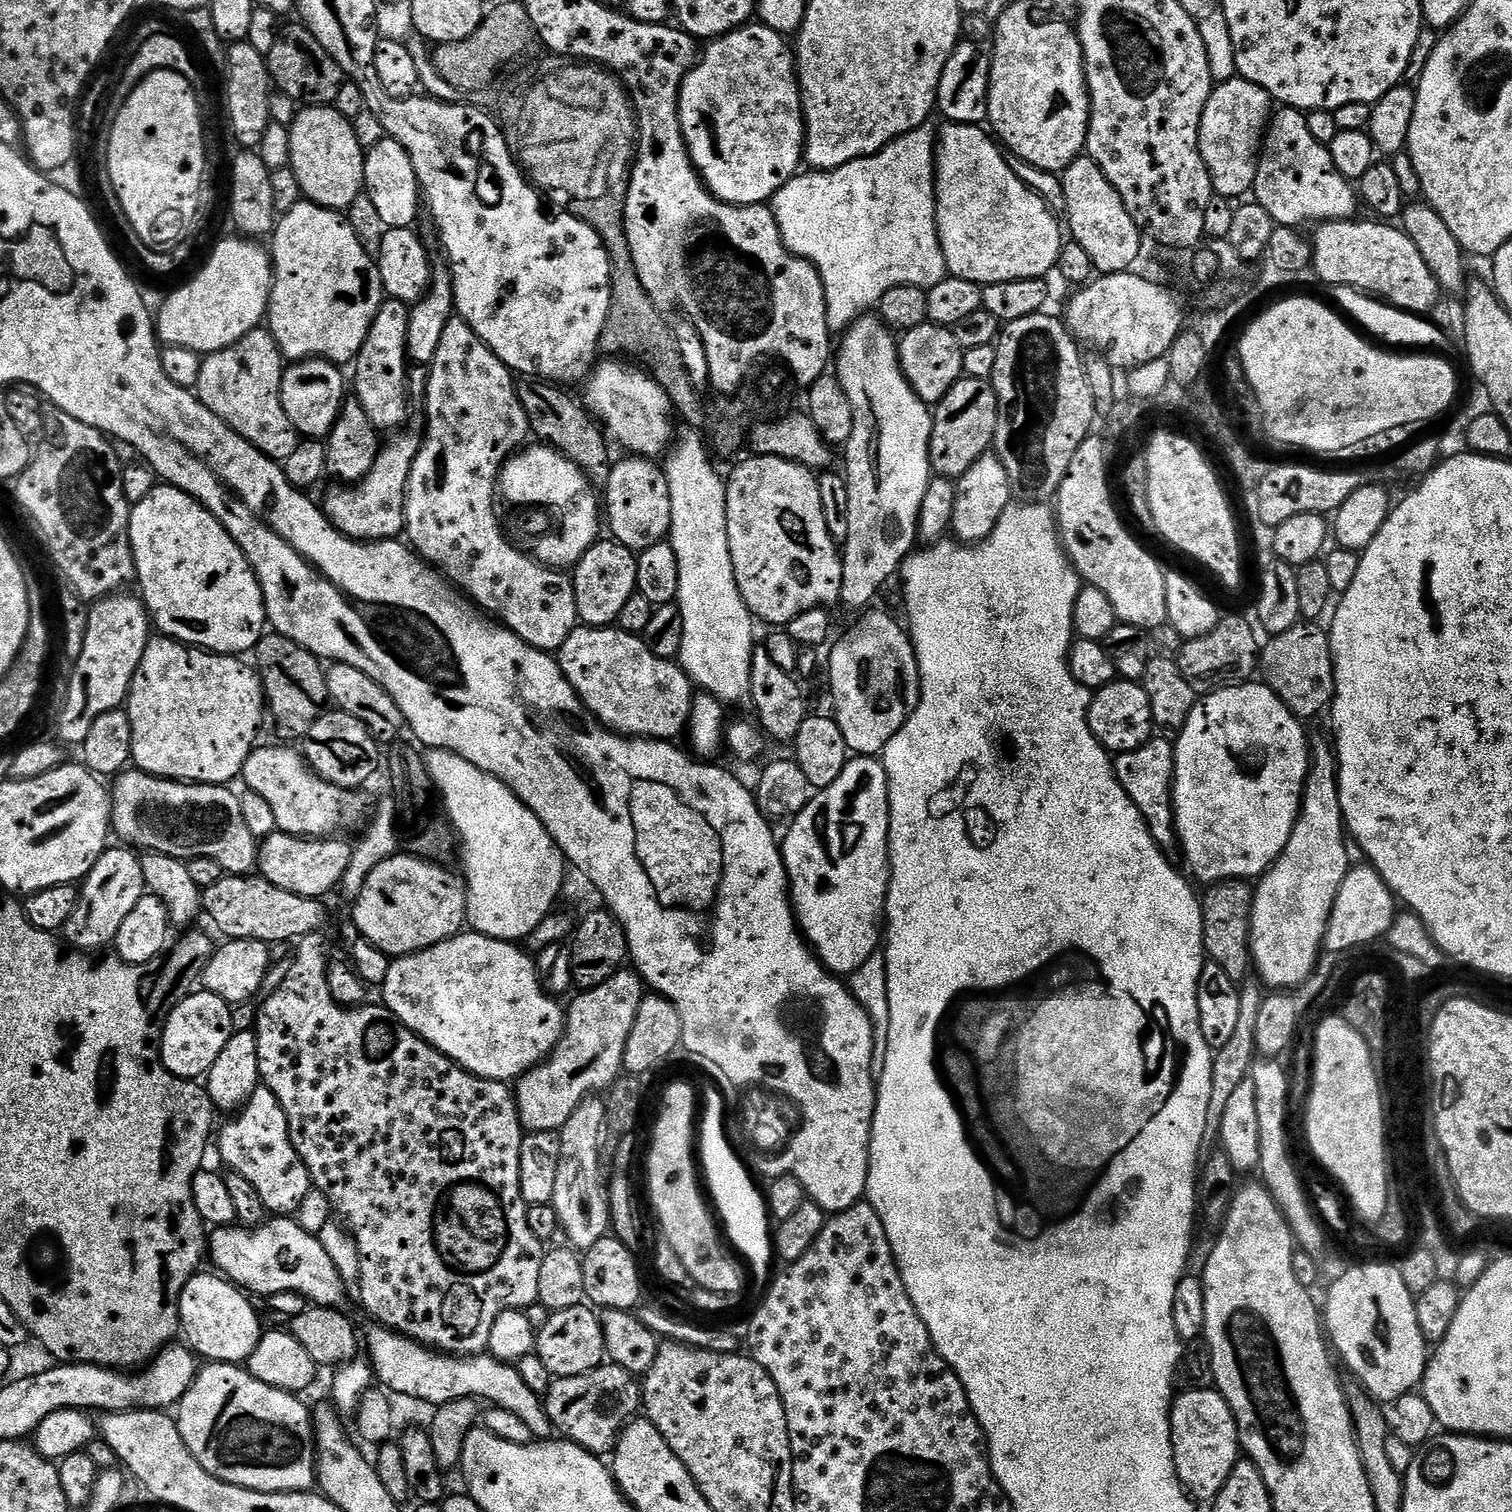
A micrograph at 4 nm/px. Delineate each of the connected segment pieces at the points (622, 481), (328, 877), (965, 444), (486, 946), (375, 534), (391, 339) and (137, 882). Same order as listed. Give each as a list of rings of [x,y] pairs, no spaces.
[[[624,458],[616,460],[608,475],[608,483],[602,488],[602,504],[606,509],[606,528],[611,539],[626,546],[637,554],[645,552],[650,546],[661,543],[671,533],[670,522],[670,486],[664,477],[663,467],[648,458]]]
[[[277,830],[259,841],[256,868],[259,875],[278,890],[319,900],[327,897],[327,892],[335,893],[339,889],[340,880],[346,874],[346,866],[350,866],[353,845],[340,839],[344,838],[291,836]]]
[[[961,378],[935,405],[932,426],[928,433],[928,463],[940,478],[959,478],[992,448],[994,430],[998,422],[996,391],[986,380]]]
[[[471,930],[461,931],[459,936],[452,936],[448,940],[438,942],[421,952],[411,952],[408,956],[397,956],[389,963],[388,973],[382,985],[384,991],[383,1007],[388,1008],[403,1024],[416,1036],[421,1036],[427,1044],[431,1044],[443,1056],[448,1056],[467,1072],[474,1073],[481,1080],[498,1080],[501,1082],[516,1082],[527,1074],[531,1068],[536,1067],[556,1048],[556,1043],[564,1033],[565,1009],[560,1008],[561,1001],[549,994],[536,971],[536,960],[519,943],[510,940],[499,940],[483,936],[481,932]]]
[[[411,424],[383,441],[376,460],[363,480],[355,486],[341,487],[341,492],[332,492],[328,501],[323,501],[324,514],[330,523],[351,540],[395,540],[404,532],[404,492],[408,489],[410,470],[422,443],[421,425],[419,428]]]
[[[385,299],[370,326],[370,334],[366,334],[366,342],[354,361],[355,399],[363,405],[366,414],[370,414],[370,422],[374,422],[376,431],[380,434],[388,434],[399,429],[409,419],[407,416],[408,400],[410,401],[408,391],[410,361],[406,350],[409,311],[409,305],[402,303],[401,300]]]
[[[109,846],[104,853],[94,862],[90,874],[84,877],[79,885],[80,897],[74,906],[74,914],[66,922],[62,933],[63,939],[76,950],[104,950],[115,941],[122,922],[134,906],[146,894],[144,875],[142,874],[142,862],[131,847]]]

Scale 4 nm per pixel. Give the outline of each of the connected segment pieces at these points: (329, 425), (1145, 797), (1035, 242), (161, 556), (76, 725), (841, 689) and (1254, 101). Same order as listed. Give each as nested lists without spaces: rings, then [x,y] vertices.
[[[319,358],[292,362],[285,367],[282,378],[282,402],[286,418],[304,438],[324,438],[331,432],[346,399],[344,376],[337,365]]]
[[[1164,734],[1153,735],[1152,739],[1147,740],[1142,746],[1138,746],[1138,750],[1119,753],[1113,759],[1112,769],[1122,786],[1122,790],[1126,790],[1130,802],[1134,802],[1138,806],[1154,842],[1160,848],[1171,850],[1171,848],[1175,849],[1178,844],[1176,815],[1172,809],[1172,783],[1176,781],[1176,749],[1171,739],[1167,740],[1166,737],[1160,735]]]
[[[951,122],[945,123],[943,126],[945,128],[939,129],[936,141],[936,225],[938,226],[942,254],[946,258],[948,276],[957,276],[966,282],[974,282],[981,286],[998,282],[1014,282],[1015,280],[1038,280],[1047,277],[1049,275],[1047,272],[1051,273],[1055,269],[1060,257],[1062,243],[1060,228],[1062,232],[1062,224],[1061,221],[1060,224],[1056,221],[1059,220],[1057,213],[1050,211],[1048,203],[1038,194],[1034,194],[1034,190],[1025,186],[1022,178],[1018,178],[1018,174],[1014,174],[1011,163],[1007,159],[1004,161],[1005,153],[1002,151],[1001,145],[987,131],[984,133],[983,127],[975,124],[953,124]]]
[[[161,483],[152,488],[142,502],[131,505],[132,513],[128,523],[128,533],[132,543],[132,553],[136,563],[136,580],[140,584],[140,592],[144,595],[144,604],[148,607],[148,612],[152,615],[152,620],[156,623],[157,633],[169,636],[172,640],[179,640],[182,644],[187,644],[194,648],[203,648],[205,652],[217,654],[245,654],[251,653],[261,636],[265,635],[268,624],[268,611],[264,605],[264,595],[260,579],[256,577],[256,572],[250,566],[246,554],[236,545],[231,534],[212,517],[212,513],[194,499],[189,492],[182,491],[181,488],[174,488],[170,484]]]
[[[128,594],[105,596],[104,599],[95,601],[88,612],[82,654],[78,662],[71,665],[68,697],[65,698],[64,705],[60,708],[60,717],[56,720],[55,735],[65,745],[83,745],[86,733],[94,726],[94,718],[121,707],[127,701],[138,662],[142,662],[142,654],[146,654],[150,639],[148,612],[138,597],[124,595]]]
[[[868,610],[863,613],[864,616],[836,645],[831,645],[832,653],[828,656],[828,688],[832,691],[832,708],[836,724],[842,730],[842,738],[846,738],[846,746],[849,753],[856,756],[879,757],[883,753],[884,747],[890,742],[890,738],[894,738],[894,734],[898,734],[898,730],[908,721],[908,714],[913,707],[914,701],[920,695],[920,671],[918,670],[918,662],[916,661],[916,651],[912,645],[911,635],[906,631],[905,625],[900,624],[892,616],[887,616],[884,612],[872,612]]]
[[[1233,78],[1213,87],[1200,123],[1200,153],[1208,167],[1215,195],[1237,198],[1255,189],[1256,167],[1273,111],[1272,97],[1254,82]]]

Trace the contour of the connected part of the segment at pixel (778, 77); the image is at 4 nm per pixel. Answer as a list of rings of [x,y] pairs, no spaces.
[[[749,22],[742,28],[727,32],[725,36],[719,36],[717,40],[711,41],[705,48],[708,49],[705,52],[703,49],[702,55],[697,59],[696,67],[688,70],[680,87],[680,129],[684,135],[684,144],[688,148],[692,165],[696,167],[705,186],[723,204],[768,204],[776,195],[776,191],[786,186],[786,182],[790,182],[793,176],[801,171],[804,160],[804,106],[800,103],[800,86],[796,78],[793,49],[789,41],[779,32],[770,30],[759,22]]]

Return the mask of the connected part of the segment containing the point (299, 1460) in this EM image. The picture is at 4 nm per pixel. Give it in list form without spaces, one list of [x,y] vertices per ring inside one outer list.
[[[208,1362],[197,1371],[196,1380],[175,1409],[174,1419],[190,1454],[214,1478],[255,1492],[306,1492],[317,1483],[318,1457],[312,1412],[300,1400],[299,1395],[258,1382],[247,1367]]]

